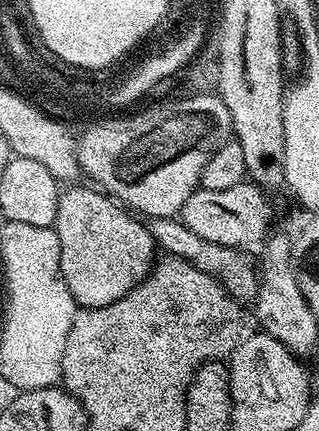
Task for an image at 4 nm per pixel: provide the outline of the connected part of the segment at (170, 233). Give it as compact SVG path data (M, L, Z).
M156 218L151 221L150 229L157 245L167 255L177 256L198 266L206 274L210 274L238 302L255 301L256 292L260 289L258 268L247 251L243 248L220 246L214 242L206 242L206 238L198 238L194 230L190 230L179 218Z

